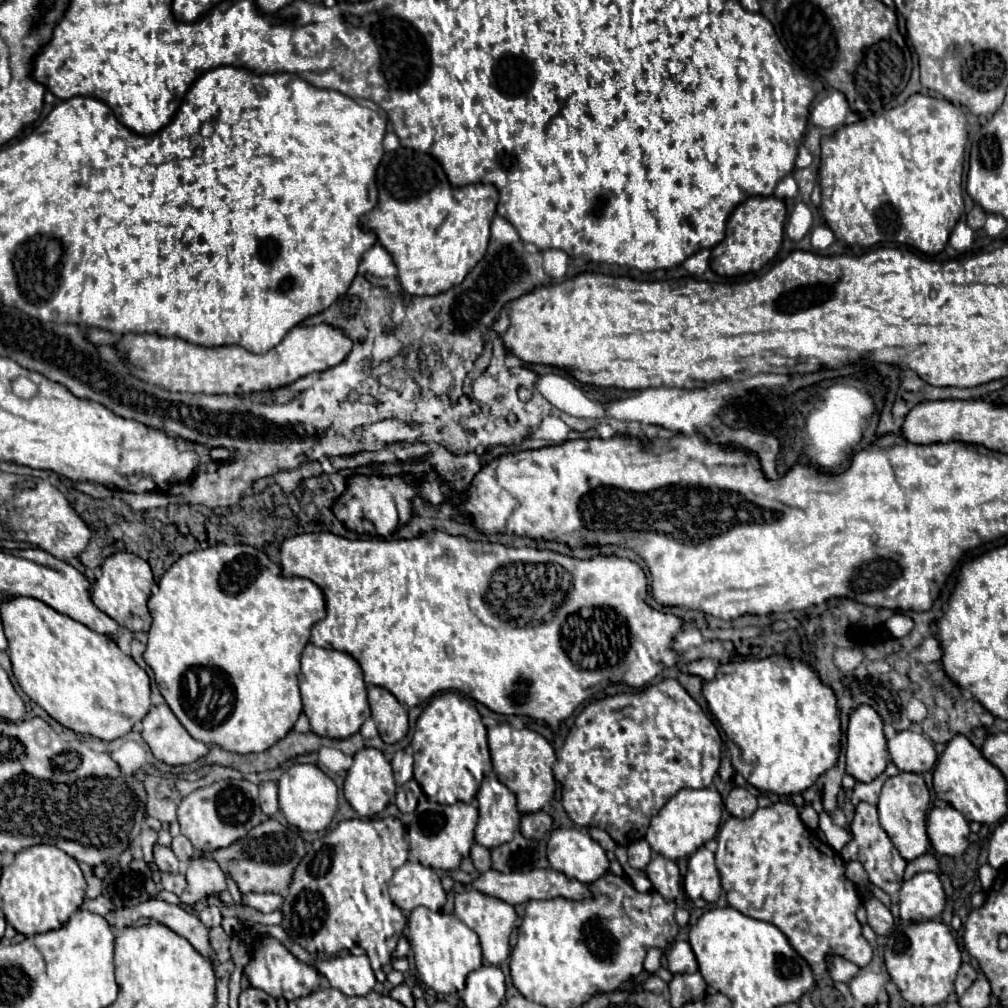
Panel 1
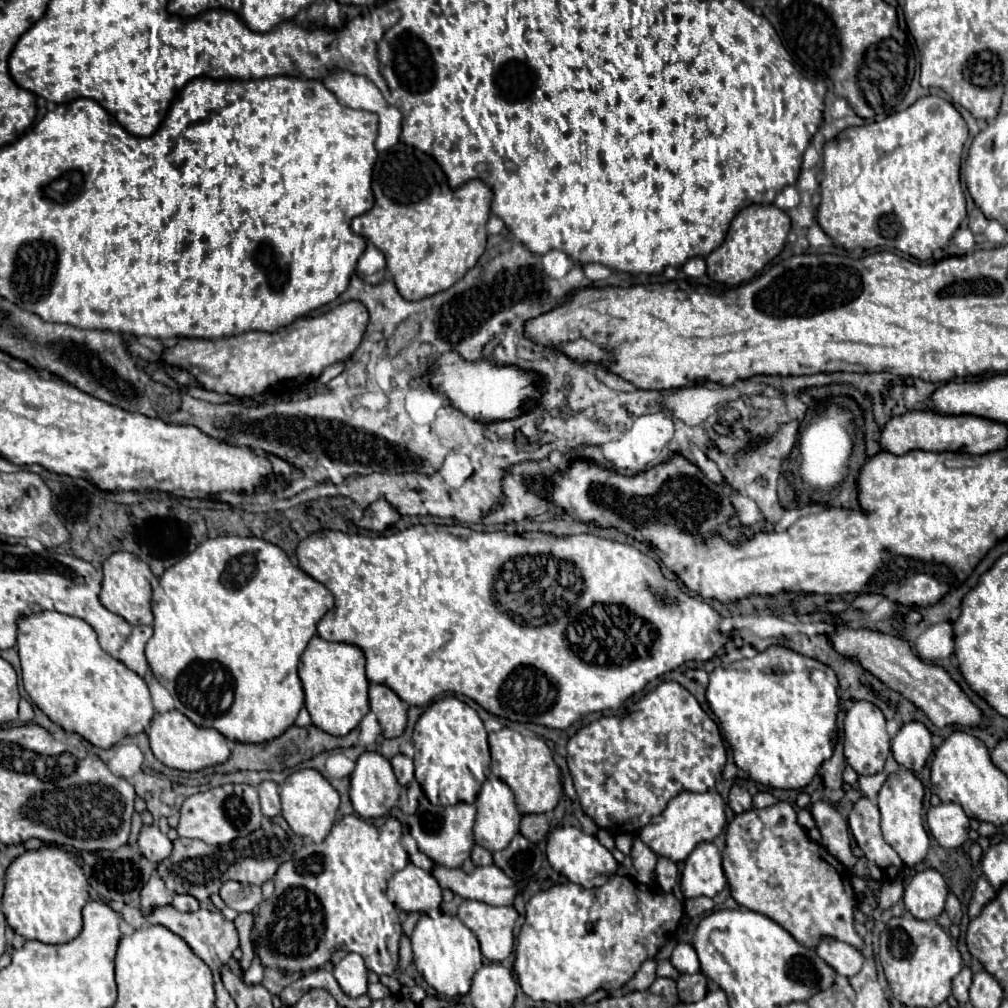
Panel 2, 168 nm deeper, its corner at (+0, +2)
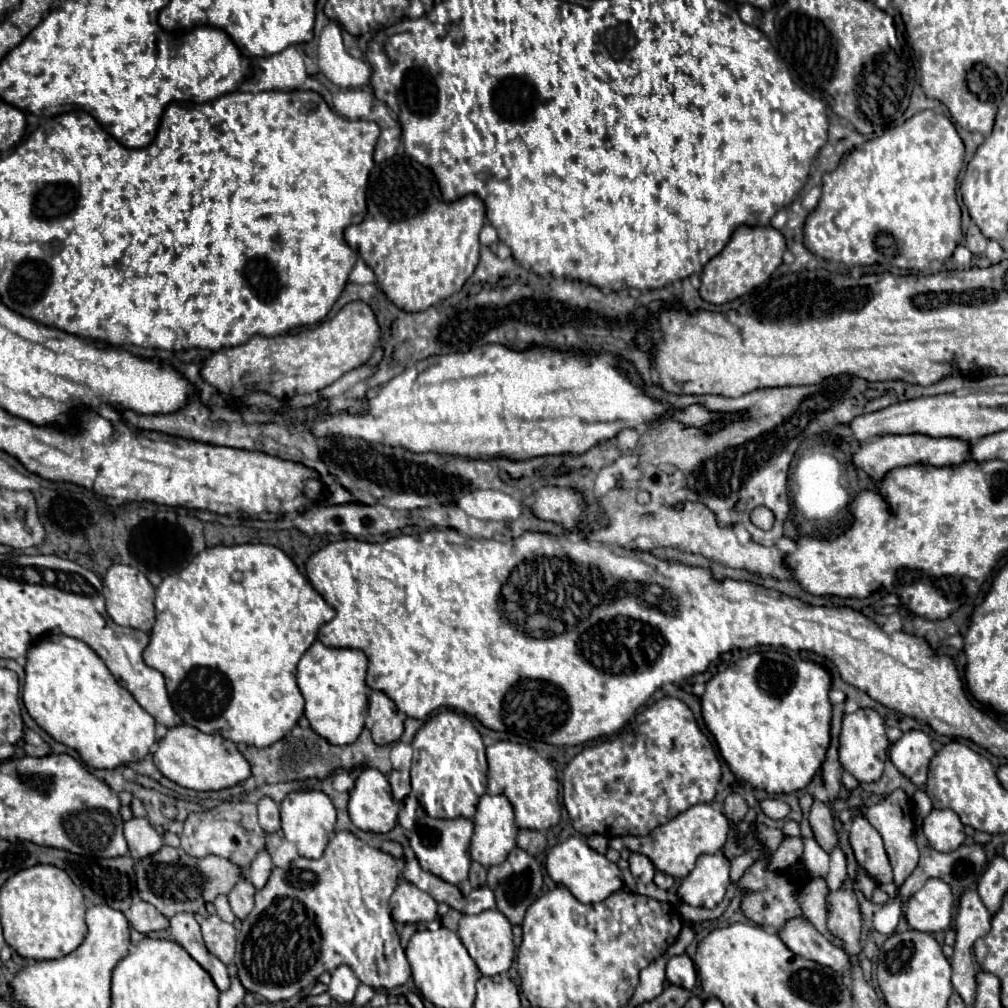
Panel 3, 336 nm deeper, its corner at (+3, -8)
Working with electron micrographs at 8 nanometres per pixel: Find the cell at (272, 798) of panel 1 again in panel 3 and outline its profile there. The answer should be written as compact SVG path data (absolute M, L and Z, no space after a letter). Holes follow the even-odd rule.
M271 798L259 800L259 824L265 832L279 830L279 806Z

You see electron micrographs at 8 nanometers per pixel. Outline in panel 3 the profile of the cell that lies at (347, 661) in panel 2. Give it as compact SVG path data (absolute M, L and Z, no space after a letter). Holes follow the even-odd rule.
M319 640L303 654L297 666L297 684L305 698L305 716L311 728L331 744L351 744L363 730L369 688L365 684L367 656L355 648L331 648Z

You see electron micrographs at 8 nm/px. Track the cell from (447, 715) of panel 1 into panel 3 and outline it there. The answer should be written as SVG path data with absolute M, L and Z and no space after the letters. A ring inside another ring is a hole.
M439 712L415 734L411 793L431 818L473 818L477 800L487 790L486 748L481 734L465 714Z

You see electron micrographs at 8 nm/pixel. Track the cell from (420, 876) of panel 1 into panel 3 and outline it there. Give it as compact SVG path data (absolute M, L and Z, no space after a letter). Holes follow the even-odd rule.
M399 882L391 900L391 916L395 922L431 922L437 918L437 902L411 882Z

